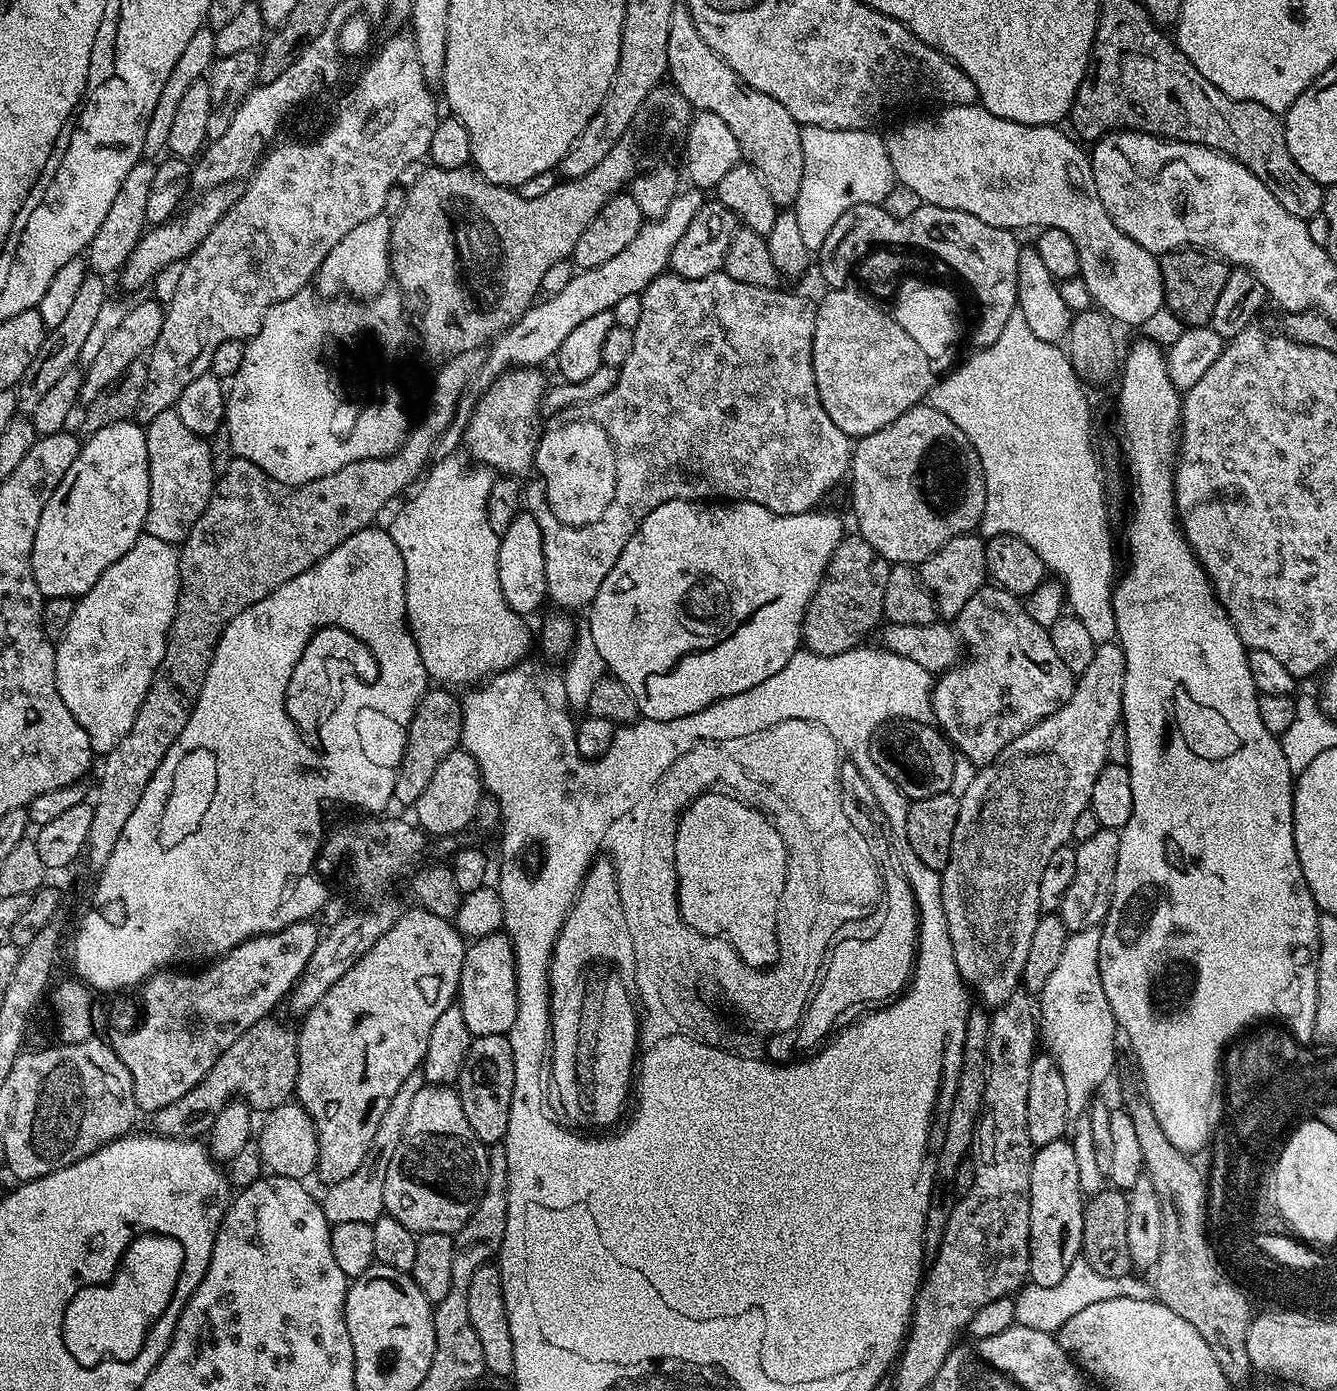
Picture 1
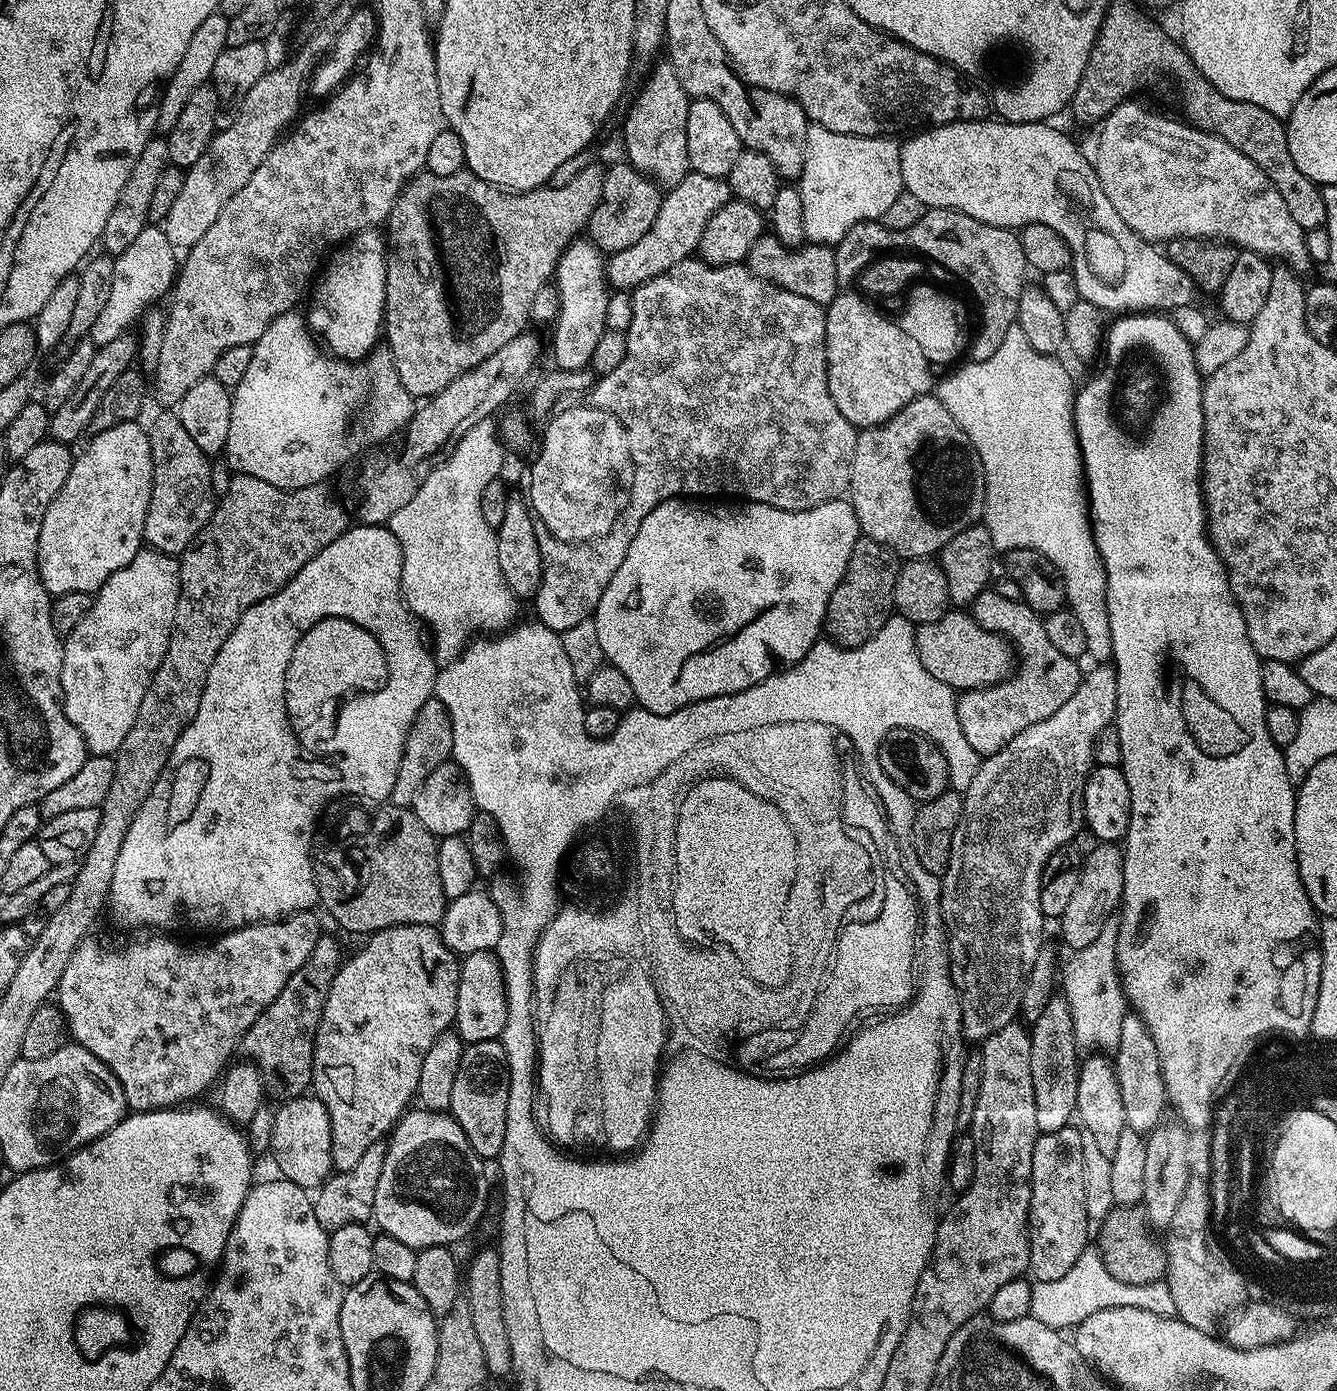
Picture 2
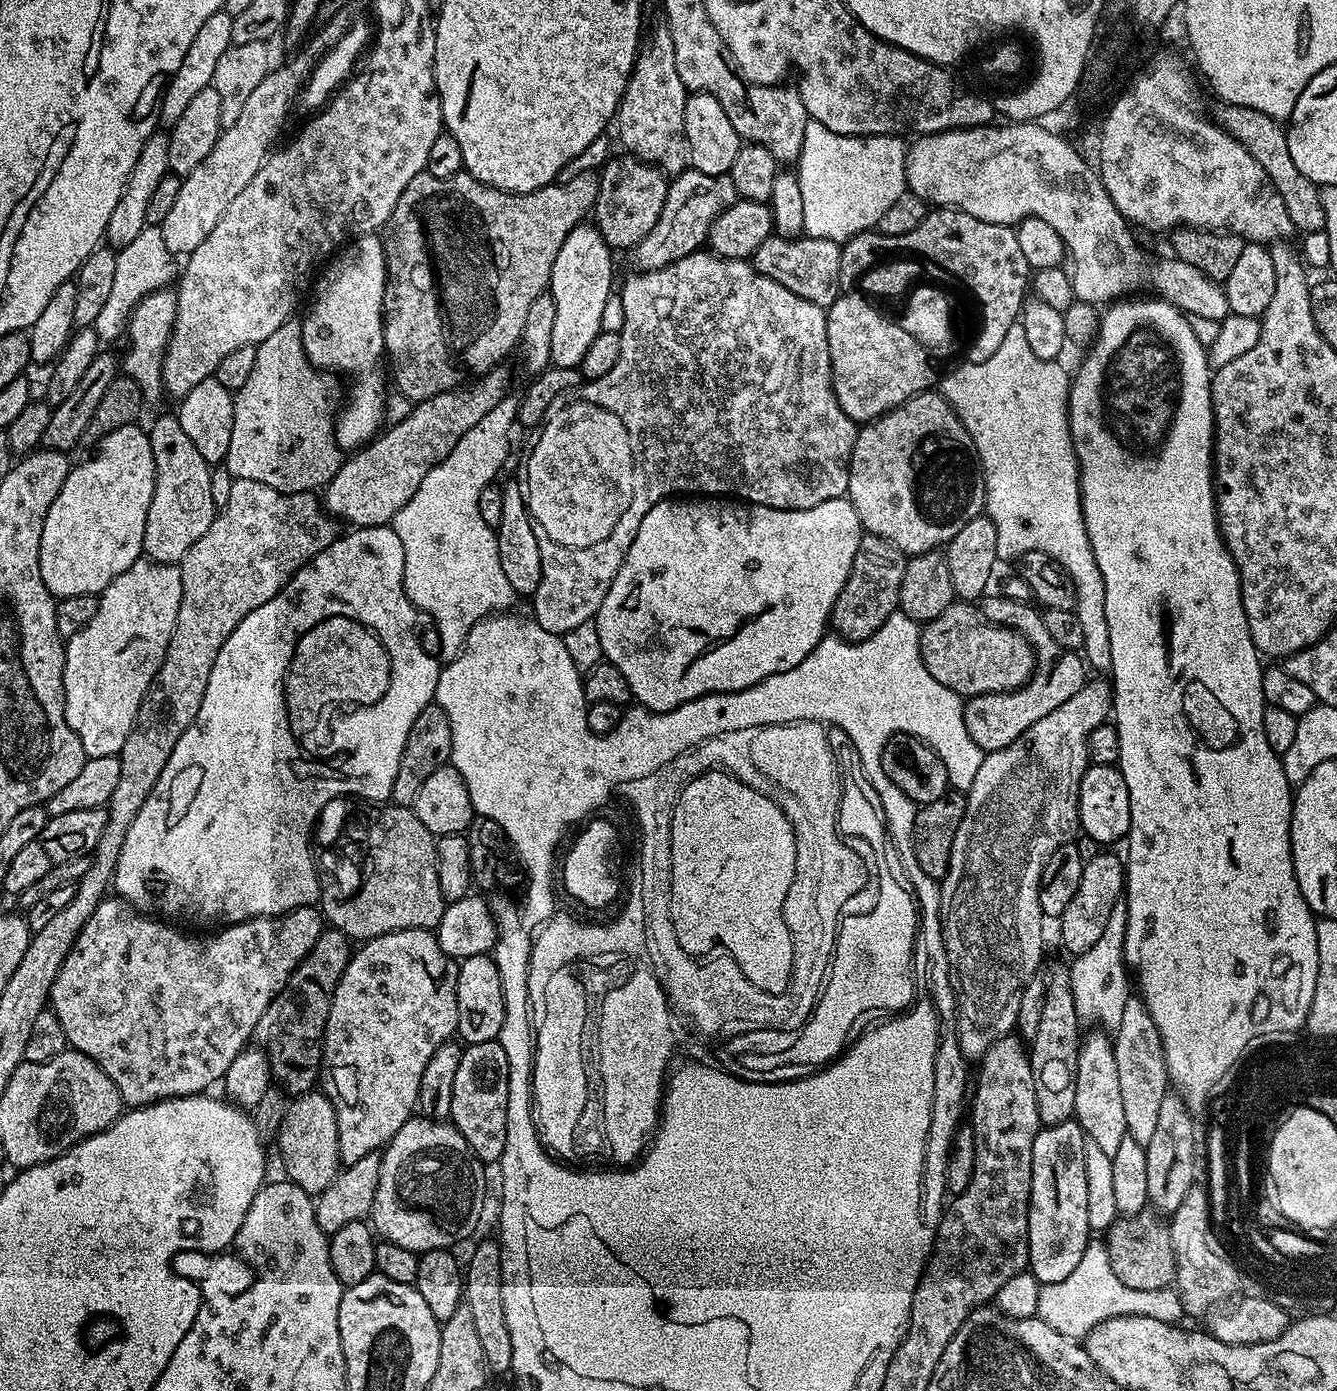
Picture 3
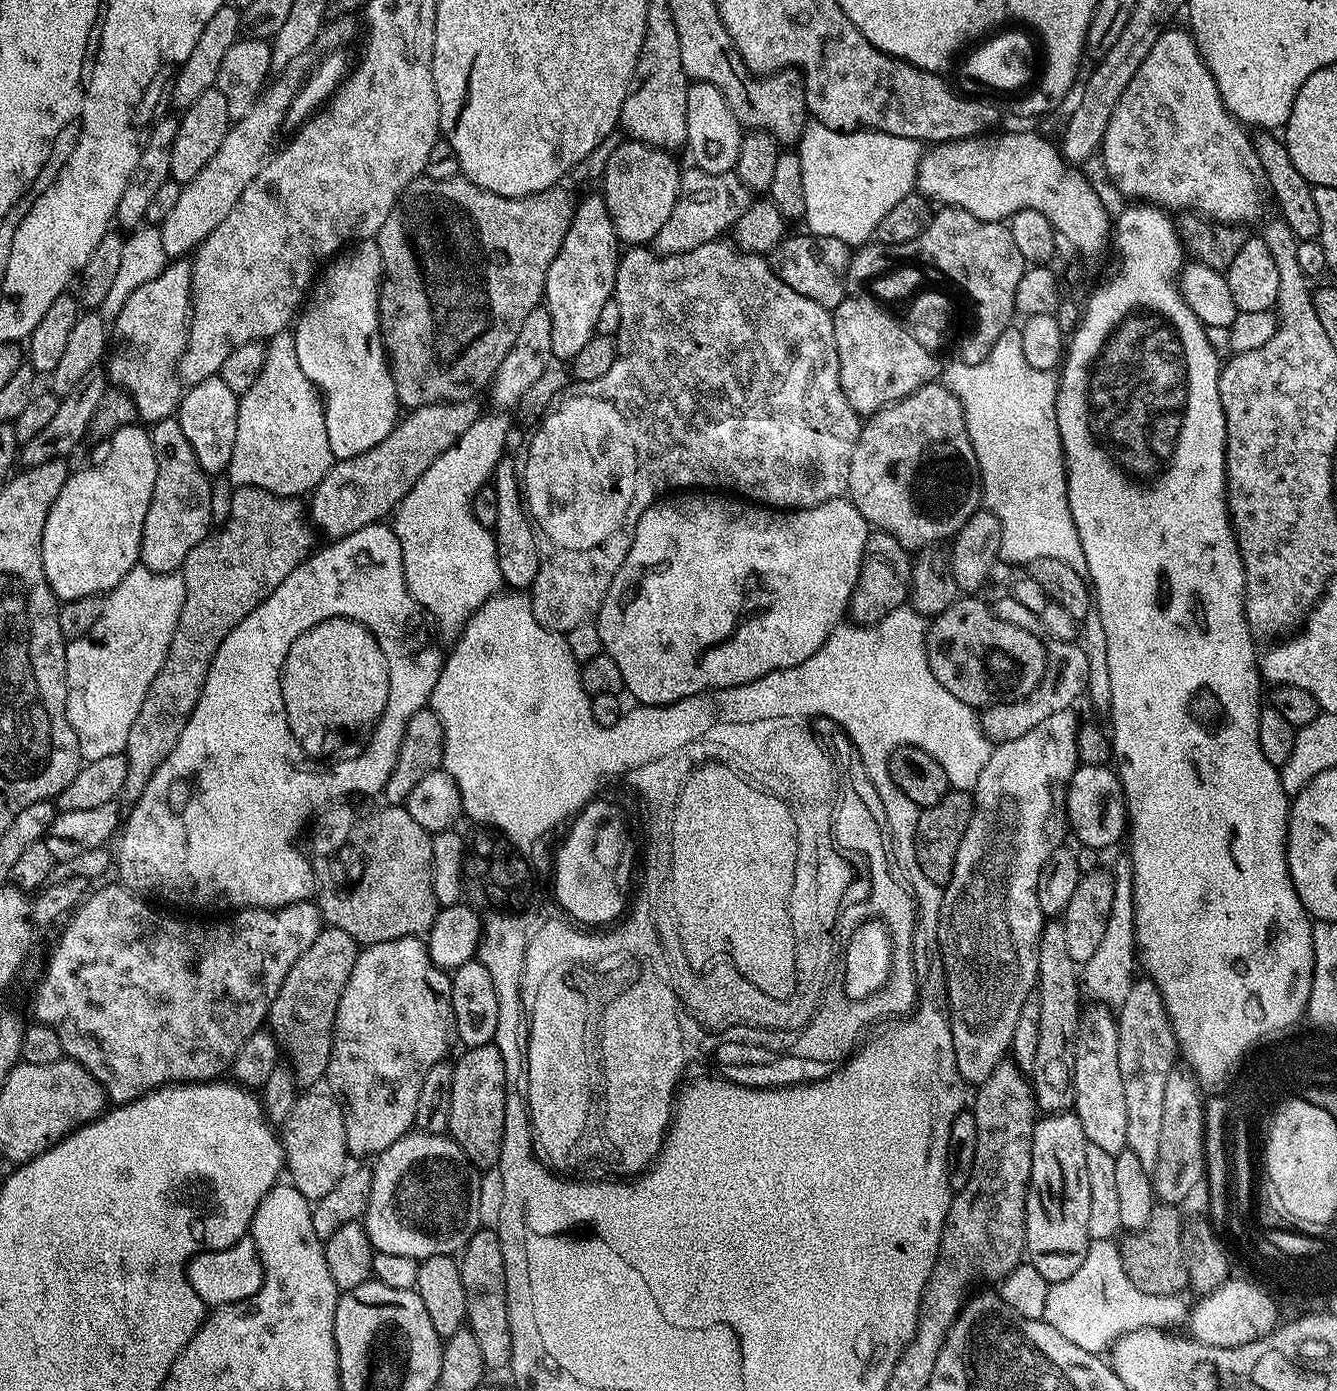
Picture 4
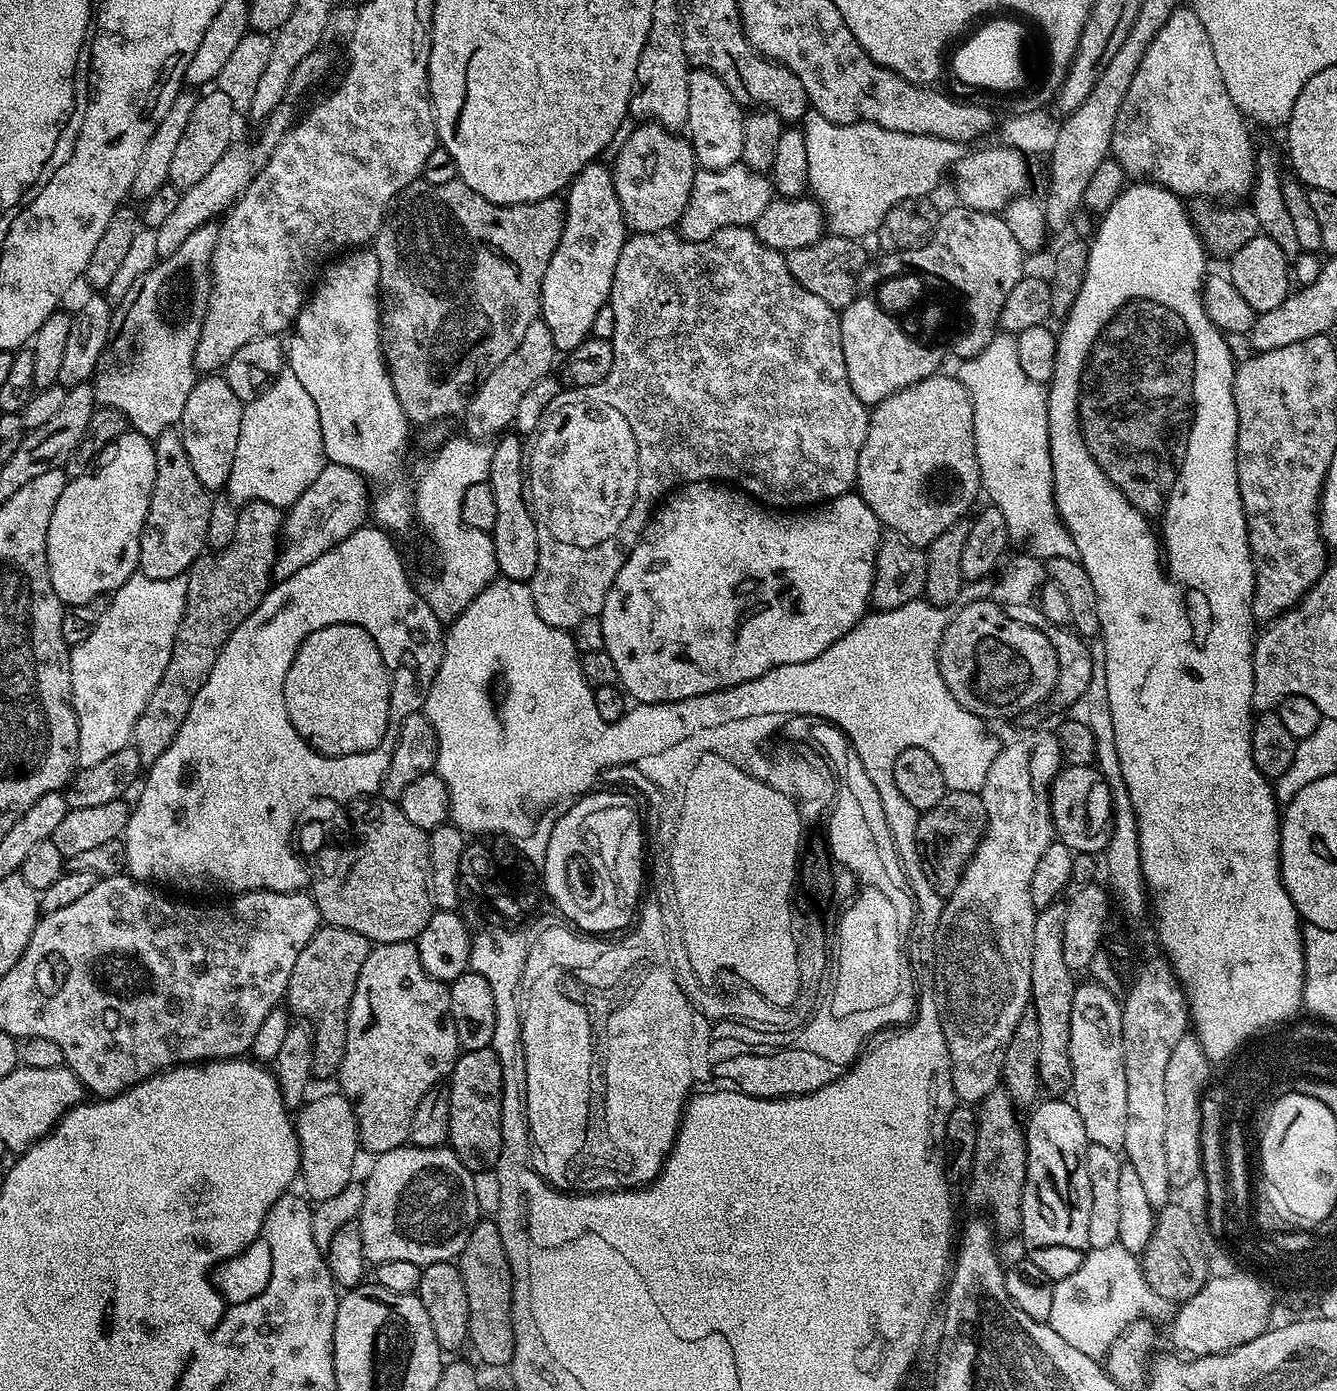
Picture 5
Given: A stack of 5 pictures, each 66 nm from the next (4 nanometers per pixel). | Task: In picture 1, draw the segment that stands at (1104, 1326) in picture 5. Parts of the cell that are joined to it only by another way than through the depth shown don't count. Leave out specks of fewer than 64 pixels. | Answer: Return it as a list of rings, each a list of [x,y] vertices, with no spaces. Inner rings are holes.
[[[1077,1258],[1072,1263],[1070,1270],[1066,1270],[1066,1278],[1055,1286],[1038,1286],[1028,1282],[1019,1292],[1015,1293],[1014,1314],[1016,1323],[1026,1326],[1030,1330],[1042,1330],[1043,1332],[1059,1333],[1060,1327],[1078,1310],[1086,1310],[1086,1306],[1094,1306],[1094,1302],[1106,1302],[1119,1296],[1147,1297],[1150,1288],[1140,1280],[1135,1280],[1135,1275],[1119,1276],[1118,1278],[1106,1278],[1106,1274],[1098,1274],[1094,1266],[1090,1266],[1083,1260]]]

